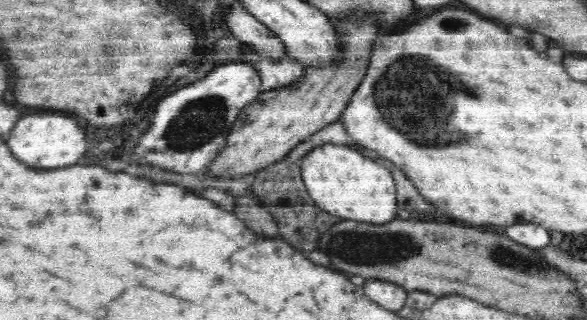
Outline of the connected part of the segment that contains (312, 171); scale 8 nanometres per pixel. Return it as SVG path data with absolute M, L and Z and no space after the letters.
M326 143L310 150L299 164L302 180L314 204L332 216L342 220L358 220L361 223L384 224L390 223L397 217L397 190L395 180L388 168L380 163L364 157L362 153L348 145Z

